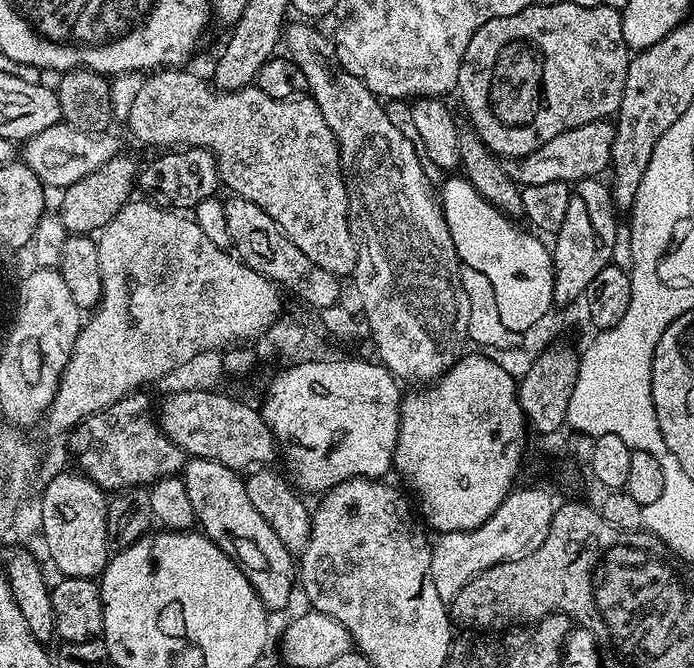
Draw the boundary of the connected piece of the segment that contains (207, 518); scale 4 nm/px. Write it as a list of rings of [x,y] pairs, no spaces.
[[[192,458],[182,469],[182,479],[199,531],[240,565],[242,574],[246,574],[250,586],[254,586],[265,609],[286,607],[292,600],[292,587],[295,589],[298,584],[298,564],[294,553],[282,546],[282,538],[270,530],[270,522],[266,522],[266,518],[262,518],[250,503],[245,477],[237,469],[222,466],[222,462]]]

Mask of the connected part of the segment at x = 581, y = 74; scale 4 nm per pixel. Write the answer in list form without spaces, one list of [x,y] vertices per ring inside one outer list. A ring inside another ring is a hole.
[[[538,2],[518,14],[486,22],[470,38],[456,88],[472,119],[471,127],[486,142],[491,152],[501,158],[525,156],[550,138],[586,122],[615,117],[626,86],[630,49],[622,38],[620,12],[599,4],[583,8],[574,2],[544,4]]]

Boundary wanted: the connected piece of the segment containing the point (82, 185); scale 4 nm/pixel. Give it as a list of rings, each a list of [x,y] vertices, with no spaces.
[[[121,154],[110,158],[98,170],[92,174],[86,174],[86,178],[78,178],[70,187],[63,189],[58,215],[65,228],[72,234],[96,234],[104,228],[122,210],[122,206],[128,203],[133,195],[132,187],[138,184],[138,163],[132,156]]]

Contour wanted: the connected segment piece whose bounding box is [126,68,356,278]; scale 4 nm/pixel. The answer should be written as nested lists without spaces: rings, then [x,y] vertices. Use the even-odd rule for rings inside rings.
[[[156,70],[141,79],[144,81],[136,88],[126,121],[133,138],[153,144],[156,150],[172,150],[177,146],[209,149],[216,159],[220,183],[229,188],[231,195],[246,198],[266,210],[310,262],[335,276],[351,277],[356,271],[356,240],[348,225],[348,191],[340,169],[342,154],[315,100],[308,94],[291,100],[270,98],[270,94],[255,86],[222,92],[207,79],[184,71],[188,70]]]

